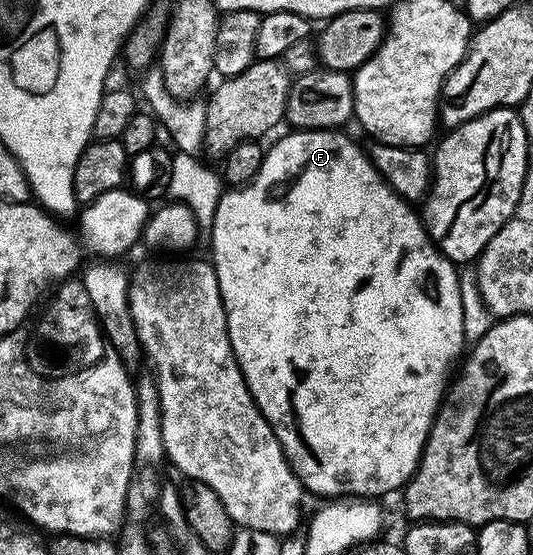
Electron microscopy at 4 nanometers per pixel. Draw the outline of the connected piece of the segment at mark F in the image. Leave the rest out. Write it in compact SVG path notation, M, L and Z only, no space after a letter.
M340 129L293 130L288 133L266 149L263 164L252 182L222 193L215 212L211 261L225 305L231 348L259 412L275 432L302 487L308 493L310 490L313 494L322 494L325 500L346 496L377 500L382 497L380 494L400 491L417 471L433 417L447 393L449 369L466 349L459 270L429 239L420 213L385 183L383 176L373 167L364 145L352 142Z

